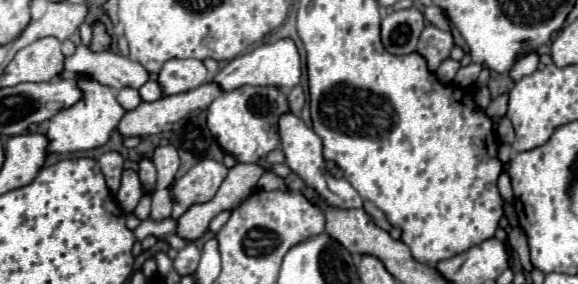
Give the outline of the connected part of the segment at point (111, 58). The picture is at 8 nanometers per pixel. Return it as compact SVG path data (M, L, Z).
M78 46L72 56L64 60L60 78L90 78L114 90L124 86L140 88L148 80L148 72L142 64L116 52L92 52L86 46Z

